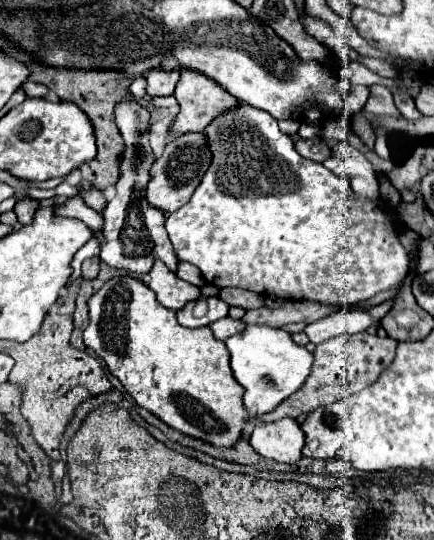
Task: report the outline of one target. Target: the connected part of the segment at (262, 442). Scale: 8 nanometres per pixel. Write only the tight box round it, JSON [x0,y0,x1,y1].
[251,418,305,464]

